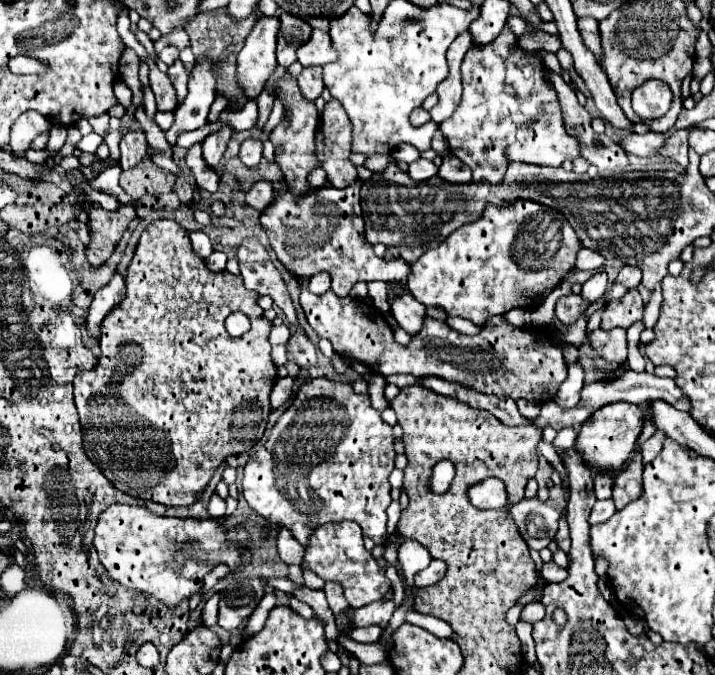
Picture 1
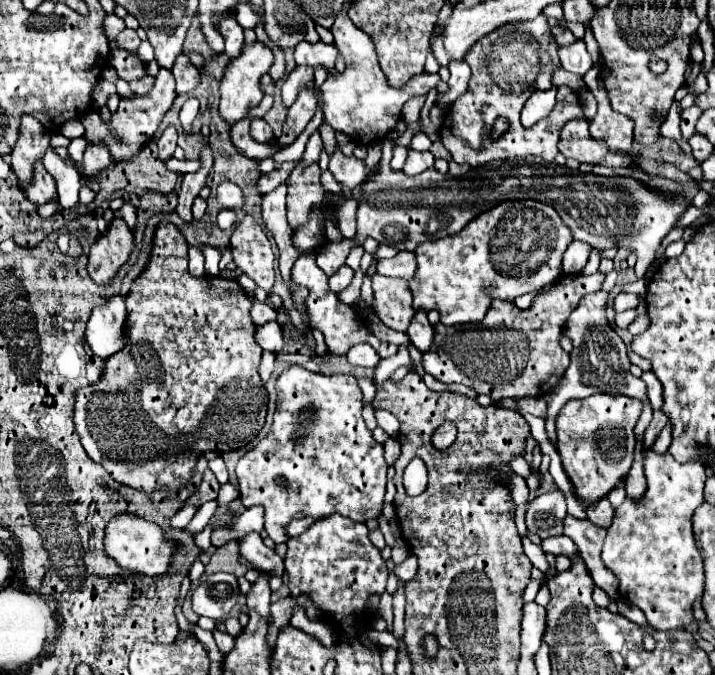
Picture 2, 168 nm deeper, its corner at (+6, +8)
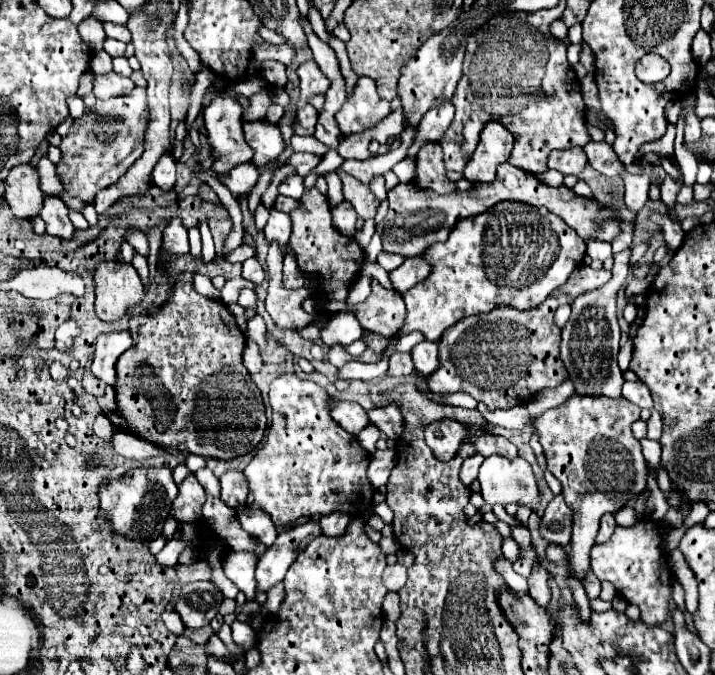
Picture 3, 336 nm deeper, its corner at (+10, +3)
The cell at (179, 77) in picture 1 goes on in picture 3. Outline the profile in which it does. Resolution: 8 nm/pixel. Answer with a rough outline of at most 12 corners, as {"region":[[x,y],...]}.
{"region":[[145,89],[97,101],[59,145],[79,213],[141,157]]}

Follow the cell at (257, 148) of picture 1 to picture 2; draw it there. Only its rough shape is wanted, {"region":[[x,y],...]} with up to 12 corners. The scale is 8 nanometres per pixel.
{"region":[[265,120],[251,122],[251,138],[269,142],[273,130]]}

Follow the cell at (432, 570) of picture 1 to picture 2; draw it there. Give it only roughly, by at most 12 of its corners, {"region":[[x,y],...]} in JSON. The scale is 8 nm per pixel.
{"region":[[415,556],[395,566],[395,574],[405,582],[413,580],[419,564]]}

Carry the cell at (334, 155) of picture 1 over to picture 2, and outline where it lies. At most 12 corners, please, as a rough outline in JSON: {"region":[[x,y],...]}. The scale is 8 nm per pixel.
{"region":[[329,156],[329,172],[351,192],[367,178],[365,162],[343,156]]}

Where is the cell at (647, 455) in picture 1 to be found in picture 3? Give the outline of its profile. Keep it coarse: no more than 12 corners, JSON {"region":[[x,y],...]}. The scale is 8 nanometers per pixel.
{"region":[[651,409],[647,419],[647,437],[659,441],[661,415]]}

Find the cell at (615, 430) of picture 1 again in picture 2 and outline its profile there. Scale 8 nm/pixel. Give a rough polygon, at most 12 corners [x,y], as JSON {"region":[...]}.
{"region":[[593,394],[557,414],[557,450],[587,506],[619,486],[641,402]]}

